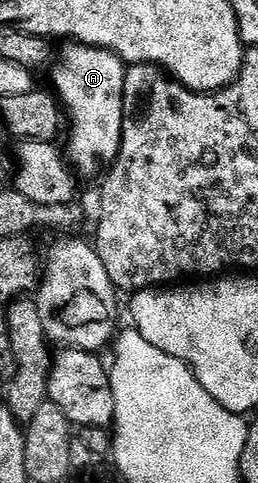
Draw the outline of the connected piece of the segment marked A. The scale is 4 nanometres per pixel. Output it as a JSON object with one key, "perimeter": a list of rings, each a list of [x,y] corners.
{"perimeter":[[[74,42],[64,45],[60,52],[58,49],[57,59],[50,65],[49,73],[50,87],[59,97],[69,121],[65,155],[80,177],[98,177],[119,157],[119,147],[123,141],[123,95],[128,65],[116,52],[107,48]]]}

